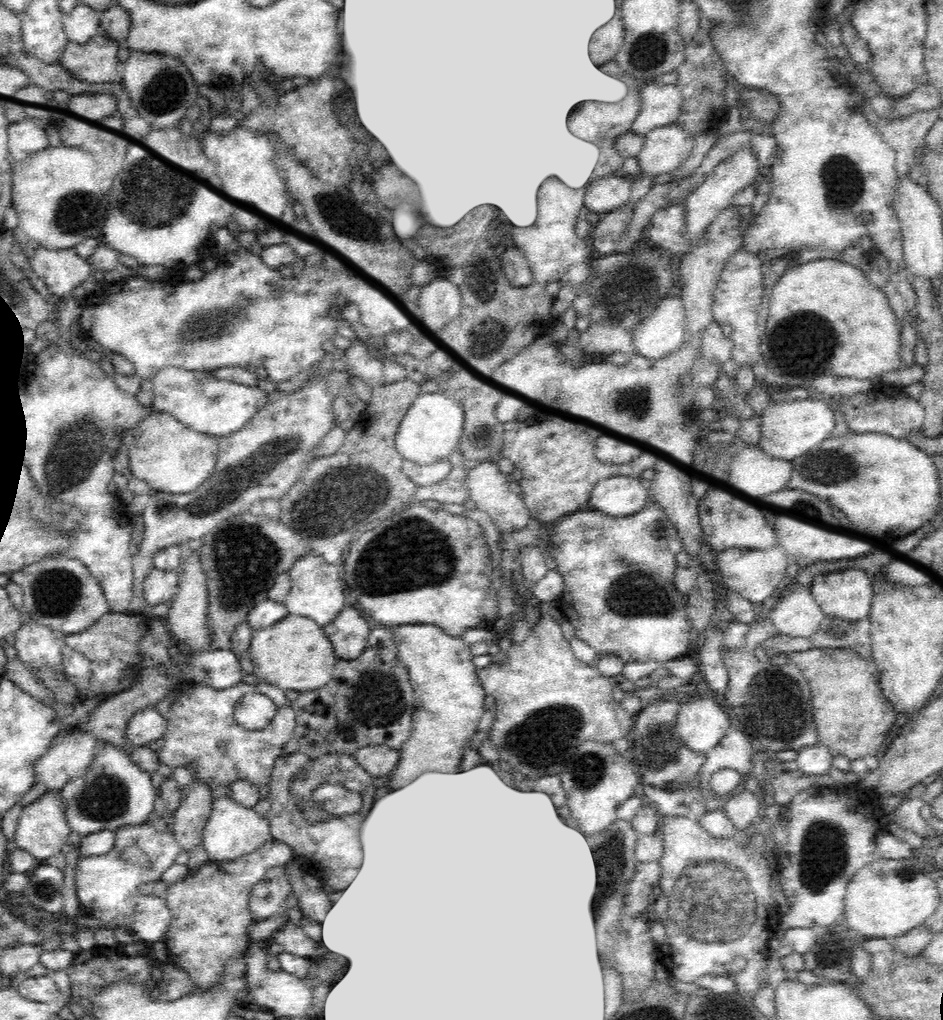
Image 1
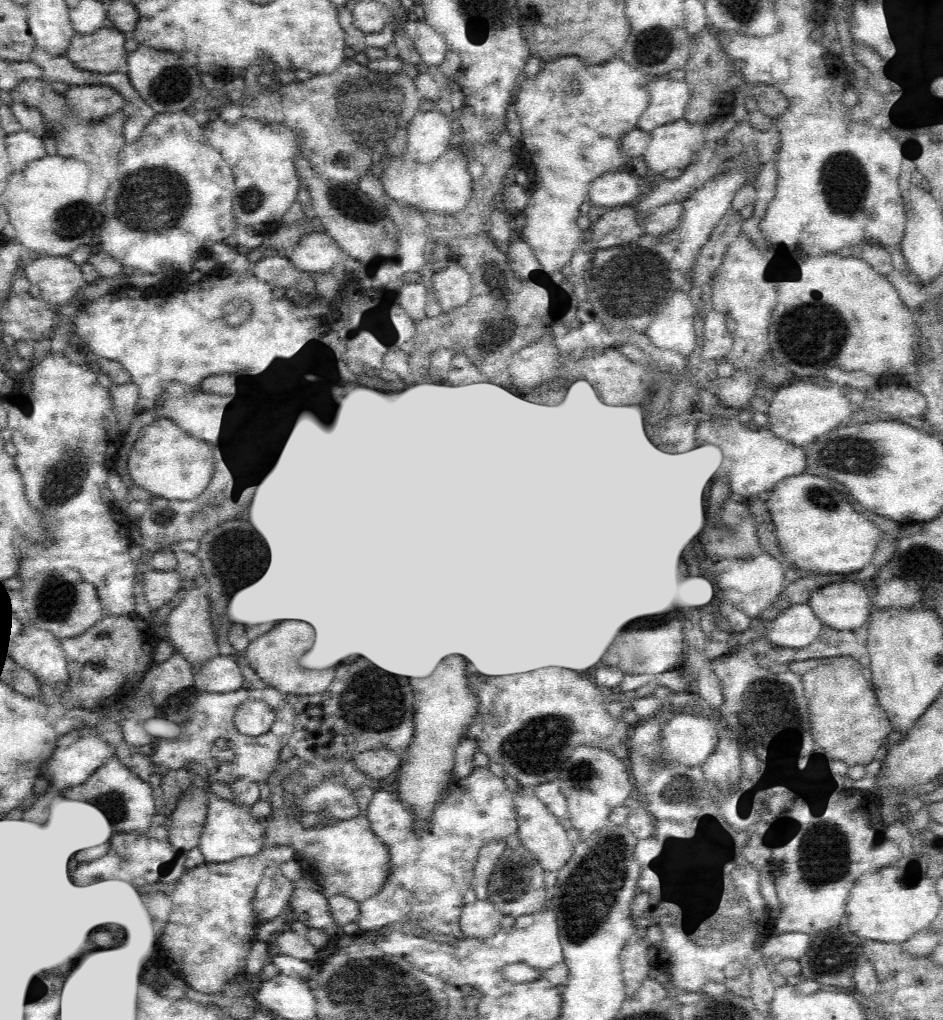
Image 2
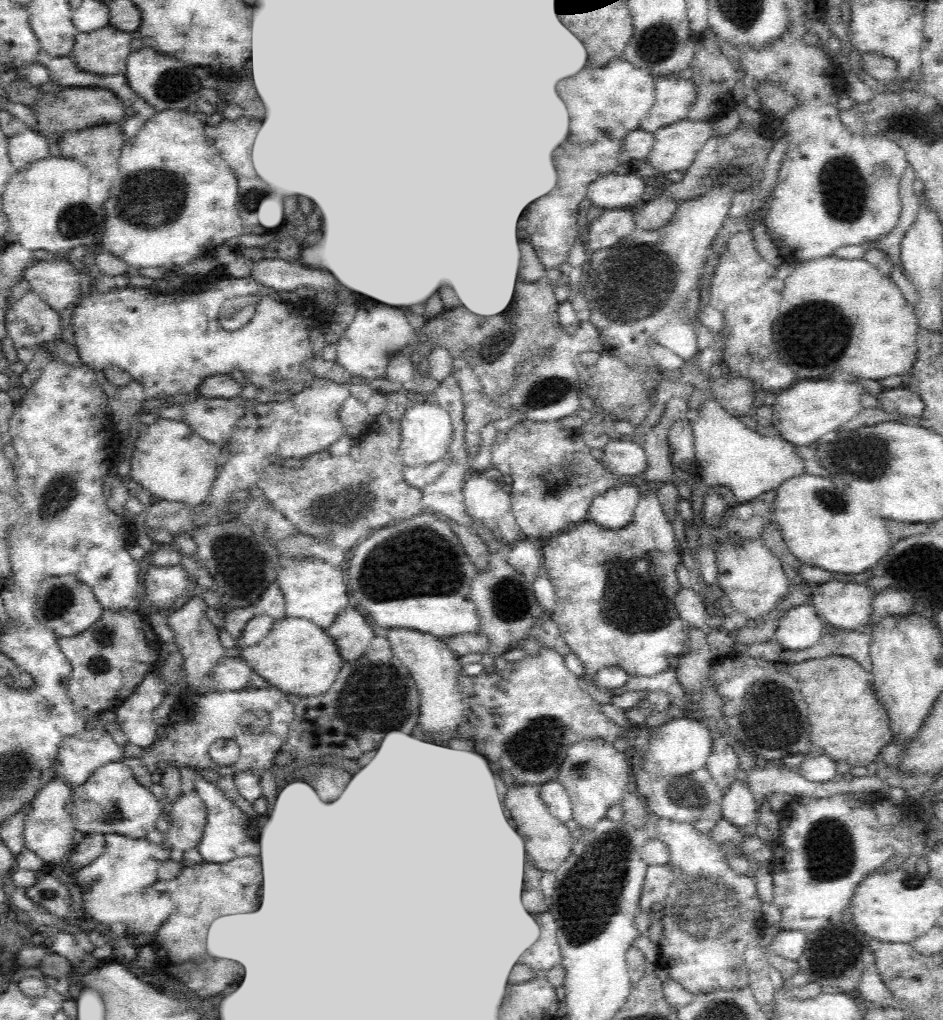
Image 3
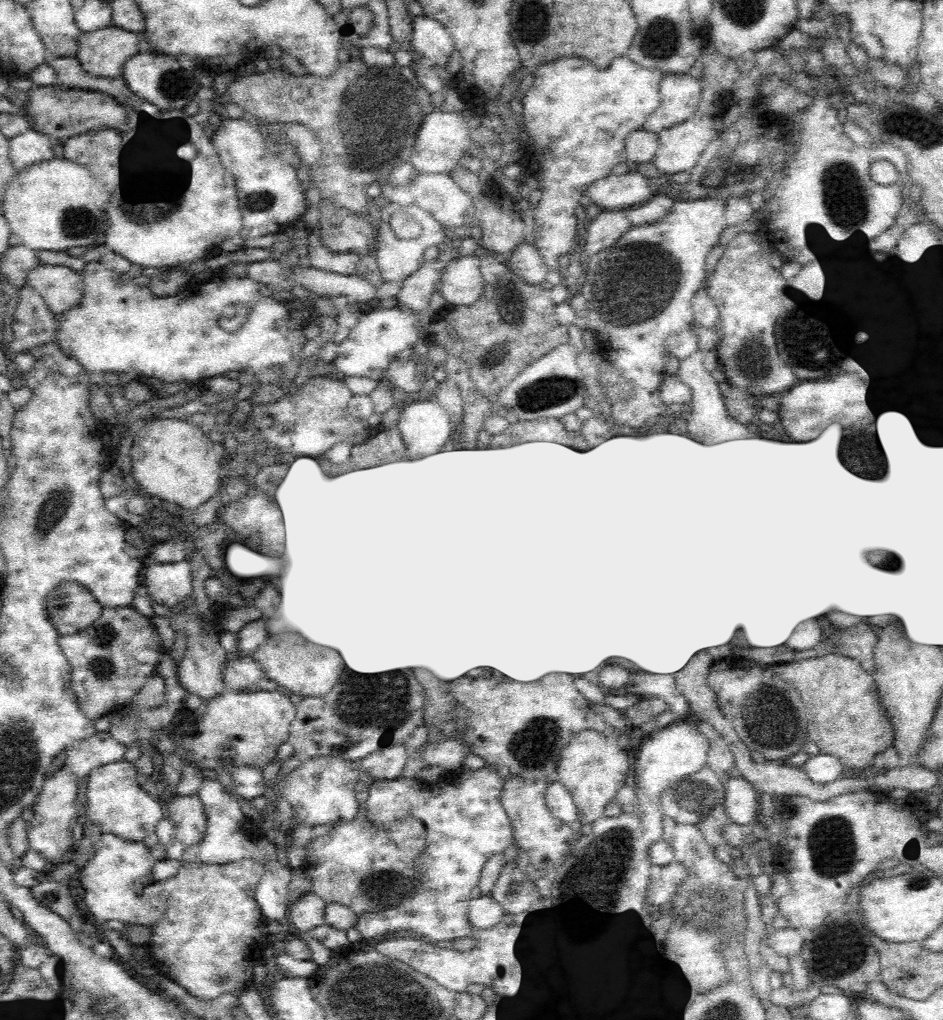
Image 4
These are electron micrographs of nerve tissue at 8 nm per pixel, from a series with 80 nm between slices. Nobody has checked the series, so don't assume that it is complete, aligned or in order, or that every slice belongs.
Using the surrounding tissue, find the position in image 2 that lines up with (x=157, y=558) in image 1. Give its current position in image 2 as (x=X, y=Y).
(x=154, y=564)

